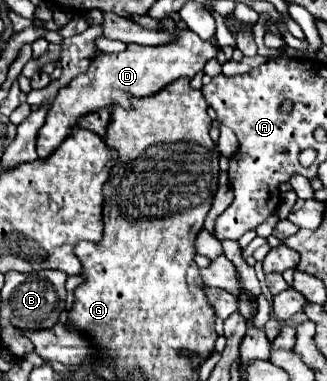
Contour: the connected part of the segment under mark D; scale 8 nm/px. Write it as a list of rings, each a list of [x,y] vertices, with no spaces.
[[[169,20],[163,22],[163,30],[177,34],[171,44],[165,46],[129,44],[129,48],[121,54],[103,54],[101,58],[97,58],[97,62],[93,62],[93,70],[89,70],[89,74],[81,74],[81,78],[73,78],[69,86],[59,90],[59,94],[55,96],[55,100],[47,110],[45,124],[37,132],[39,160],[49,158],[59,148],[59,144],[71,134],[71,130],[77,126],[77,122],[83,116],[111,106],[131,108],[131,98],[153,96],[177,78],[193,78],[197,72],[203,70],[205,62],[209,58],[215,58],[217,52],[221,50],[215,48],[211,40],[203,42],[195,32],[181,30]]]

